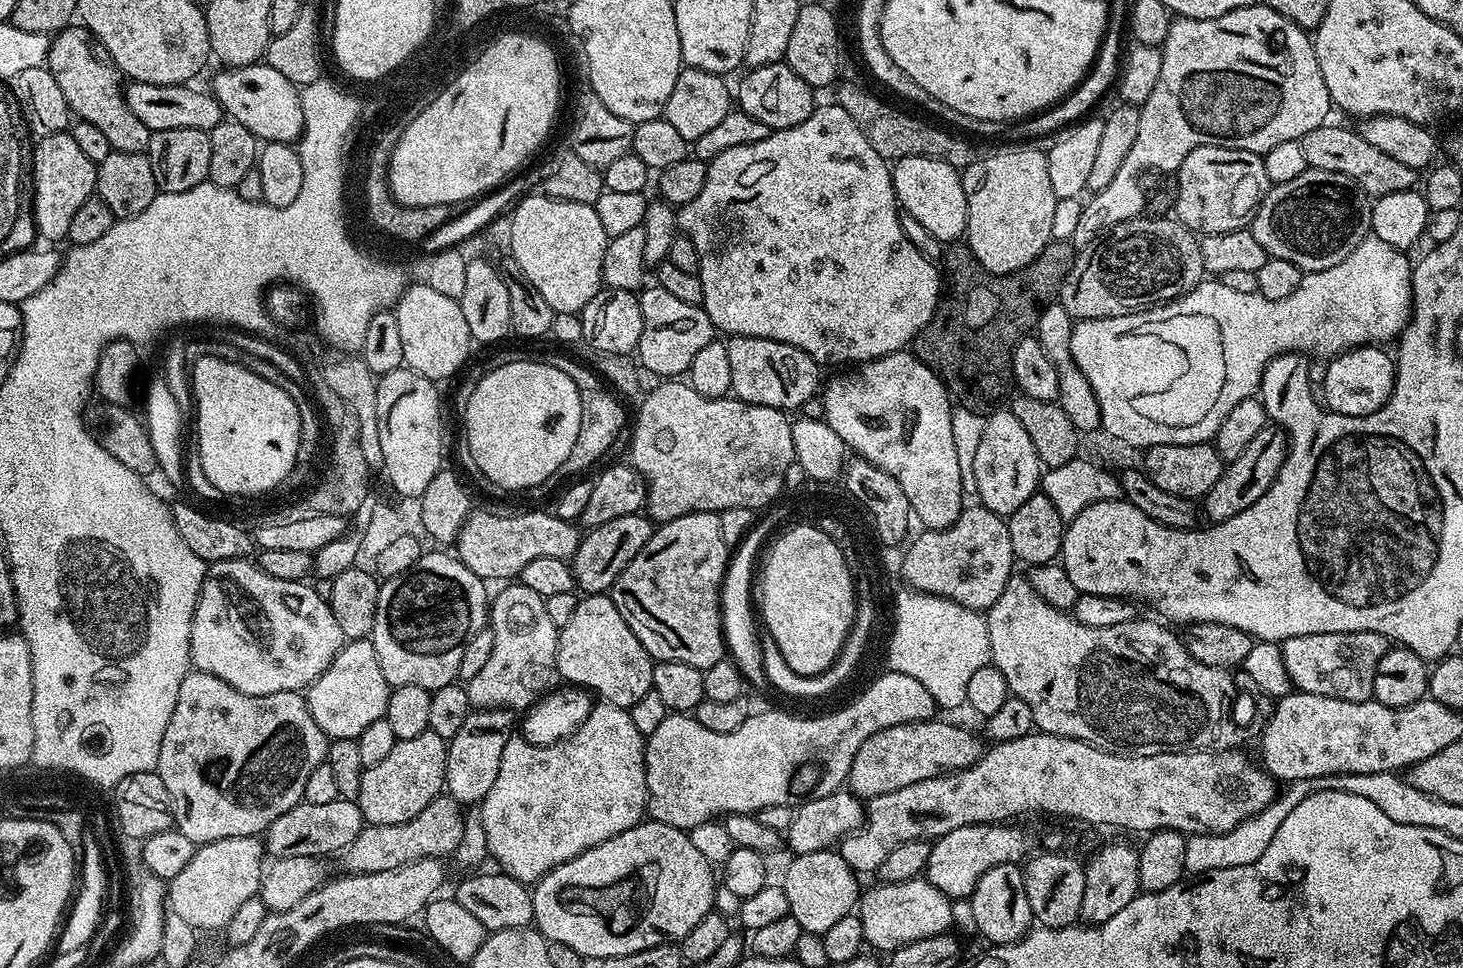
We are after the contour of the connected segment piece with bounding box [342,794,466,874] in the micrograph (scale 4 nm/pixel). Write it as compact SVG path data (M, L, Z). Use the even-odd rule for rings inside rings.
M441 794L418 814L418 818L410 818L410 822L401 824L368 824L354 838L354 842L343 853L342 859L349 873L381 872L391 868L400 868L415 860L444 858L455 853L458 842L462 842L465 813L461 804L447 794Z

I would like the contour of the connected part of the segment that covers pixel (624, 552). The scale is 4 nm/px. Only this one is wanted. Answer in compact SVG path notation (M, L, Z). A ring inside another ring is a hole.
M644 514L614 518L614 522L606 522L591 529L581 539L578 550L570 558L575 587L584 594L607 593L618 574L622 574L622 570L626 570L626 566L634 562L638 550L642 550L642 546L650 542L653 531L653 521Z

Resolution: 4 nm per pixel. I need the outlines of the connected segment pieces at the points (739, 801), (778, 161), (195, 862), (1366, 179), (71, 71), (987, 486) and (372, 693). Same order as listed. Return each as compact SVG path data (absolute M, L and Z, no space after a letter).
M895 670L888 671L882 673L857 700L850 701L845 708L840 708L837 712L828 712L825 716L816 716L813 720L808 716L791 716L788 712L760 712L757 716L756 713L750 714L746 718L746 722L742 722L742 726L738 726L738 730L734 730L730 734L714 734L714 730L706 730L706 726L699 724L695 715L669 714L658 725L658 730L654 730L654 734L646 737L644 746L644 769L646 770L646 786L648 787L647 815L666 826L691 830L694 826L702 826L702 822L724 818L729 813L734 815L757 814L766 807L778 806L779 804L791 805L793 802L803 801L813 794L825 796L831 792L841 791L845 787L848 771L852 769L854 758L858 754L862 742L866 742L866 738L878 734L878 730L883 728L931 720L937 715L938 705L934 702L934 698L930 698L930 690L926 690L926 686L922 686L922 682L918 682L918 678L910 678L910 674L902 674Z
M829 102L821 106L813 107L810 118L806 118L806 122L802 122L793 128L781 128L779 130L769 131L766 138L762 138L762 142L754 142L746 146L734 146L734 150L722 150L722 154L718 154L712 160L707 161L708 173L706 174L706 186L702 186L702 190L698 193L698 198L694 198L694 202L683 205L678 212L678 224L682 229L683 235L689 236L694 242L695 248L698 249L700 255L699 277L702 282L702 290L704 291L703 307L708 311L708 317L712 323L713 329L728 332L729 337L734 336L753 336L754 338L770 338L774 342L782 342L790 346L798 346L798 350L802 350L806 354L810 354L821 366L827 364L844 364L840 366L859 366L865 364L868 360L877 360L891 352L898 352L907 349L912 341L916 339L916 335L928 325L930 318L934 314L937 304L940 303L942 295L942 276L938 271L937 265L933 261L927 260L921 252L914 250L914 246L904 236L904 231L900 225L901 209L898 207L896 191L892 185L892 170L889 161L880 157L878 150L874 150L874 146L870 146L870 142L866 138L866 134L862 134L862 130L858 130L858 126L854 122L854 118L850 118L850 114L846 114L846 110L842 110L842 106L835 102Z
M260 836L222 838L218 842L201 844L194 858L186 862L178 878L167 881L166 904L197 930L216 928L223 930L234 918L234 913L260 891L260 877L266 867L266 849Z
M1326 122L1314 130L1310 130L1301 140L1303 154L1310 168L1330 170L1334 174L1346 174L1370 198L1394 194L1395 191L1415 189L1417 169L1406 166L1406 162L1398 162L1398 158L1390 158L1390 154L1382 154L1382 150L1370 146L1360 137L1359 131L1339 128L1333 122Z
M69 26L55 33L48 46L46 67L52 71L54 82L58 82L62 90L69 113L76 120L85 120L98 126L98 130L110 138L114 152L144 152L150 135L146 122L141 122L126 106L122 84L112 76L113 69L106 68L96 57L97 49L92 49L88 40L89 33L83 27Z
M993 411L984 422L982 439L974 454L974 491L980 495L983 507L1007 518L1026 498L1037 495L1042 465L1022 422L1014 418L1012 411L1000 411Z
M371 639L349 640L334 658L334 662L330 662L326 671L313 684L308 685L306 699L314 722L318 722L325 736L332 740L355 740L362 734L362 730L366 730L366 726L385 719L389 691L390 686L386 682L386 674L382 674L382 666L378 662L378 654L374 650Z

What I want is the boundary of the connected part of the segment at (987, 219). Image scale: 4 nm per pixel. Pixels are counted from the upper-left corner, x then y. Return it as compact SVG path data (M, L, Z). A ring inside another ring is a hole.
M1012 142L1009 148L1000 148L989 156L981 155L969 168L963 169L962 179L966 206L968 207L968 231L966 243L978 262L986 270L1008 268L1012 272L1026 266L1053 239L1053 225L1056 195L1050 187L1050 166L1048 153L1032 142Z

